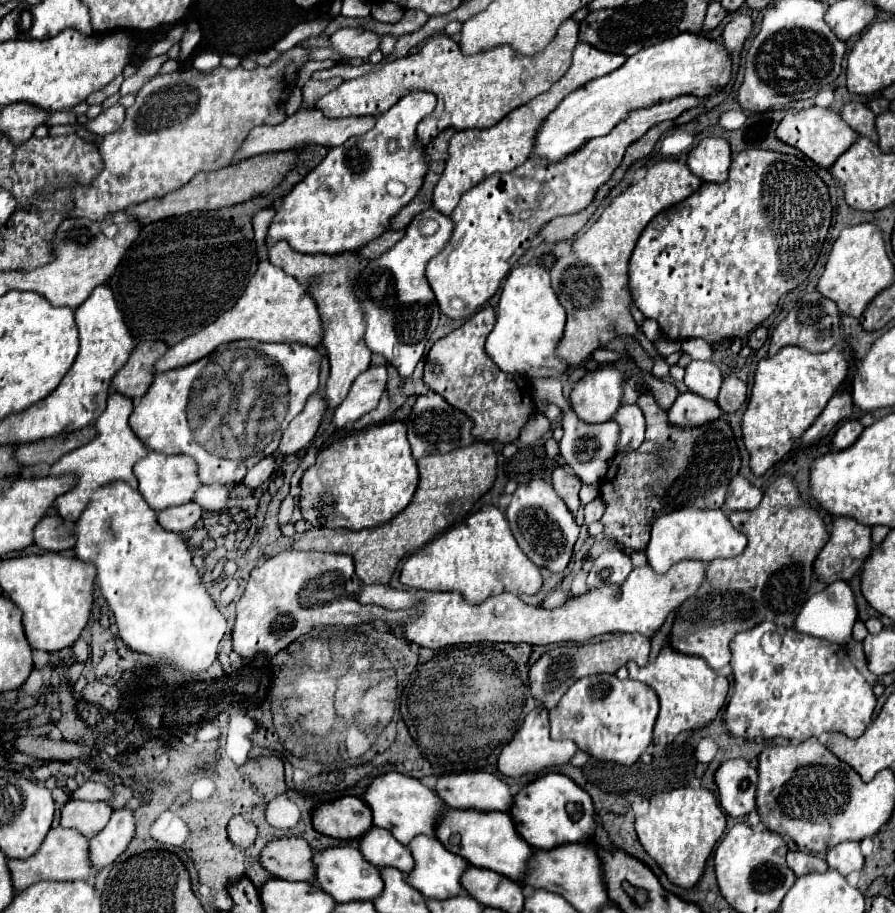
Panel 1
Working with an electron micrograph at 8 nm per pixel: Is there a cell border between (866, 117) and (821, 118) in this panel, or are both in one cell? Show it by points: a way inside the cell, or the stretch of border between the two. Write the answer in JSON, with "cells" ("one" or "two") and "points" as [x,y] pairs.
{"cells":"two","points":[[839,113],[842,116],[842,119],[848,125],[850,125],[850,127],[854,129],[856,133],[859,133],[859,136]]}

